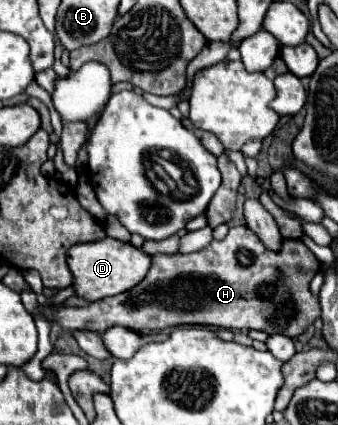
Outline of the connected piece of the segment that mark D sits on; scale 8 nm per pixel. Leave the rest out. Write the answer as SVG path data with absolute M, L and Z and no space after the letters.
M104 238L98 242L72 246L68 252L68 266L74 274L76 294L90 302L96 302L100 298L134 288L146 276L150 268L150 256L132 244L120 242L116 238Z

